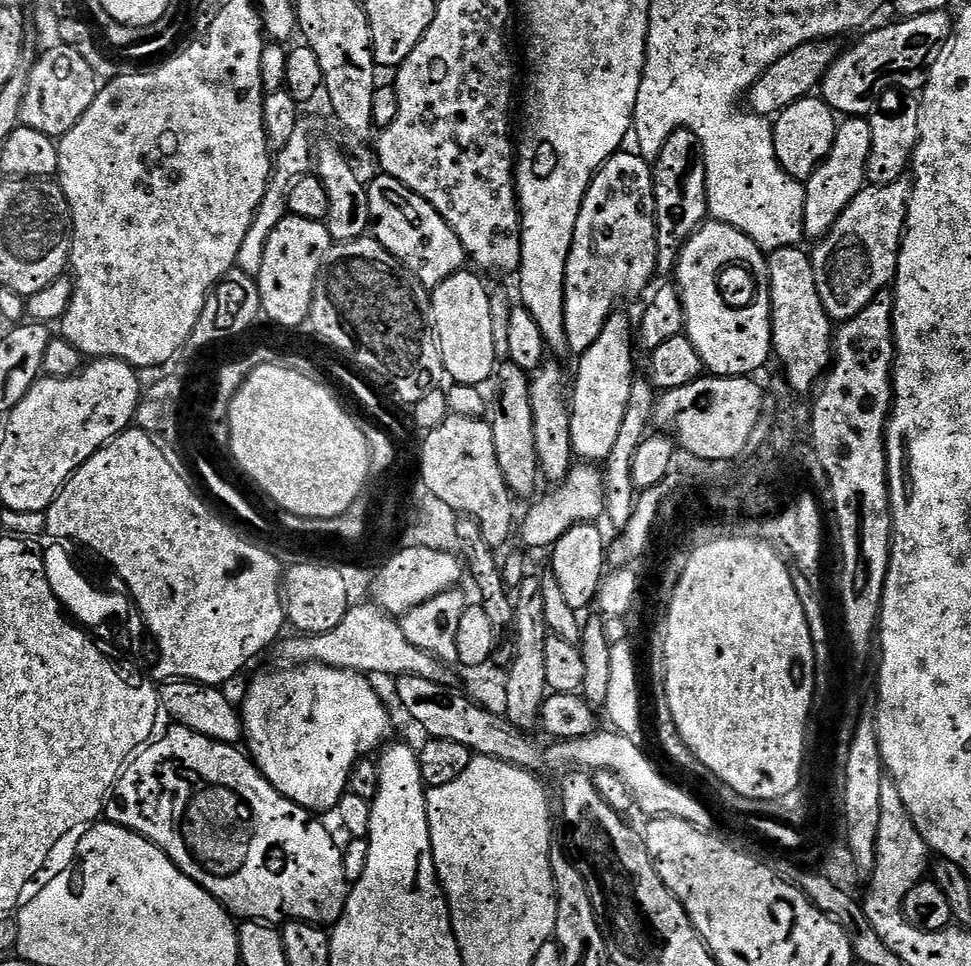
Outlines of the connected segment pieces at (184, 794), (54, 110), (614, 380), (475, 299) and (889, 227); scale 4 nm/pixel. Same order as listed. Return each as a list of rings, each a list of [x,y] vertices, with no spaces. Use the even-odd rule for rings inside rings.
[[[172,726],[172,729],[161,740],[153,739],[151,743],[141,748],[131,763],[120,773],[104,812],[105,816],[117,820],[118,826],[126,826],[131,832],[137,832],[140,836],[147,838],[151,844],[161,848],[190,879],[198,882],[198,886],[202,886],[202,890],[210,893],[222,907],[228,909],[233,917],[241,916],[239,918],[241,921],[267,922],[276,926],[281,922],[301,920],[307,924],[331,926],[340,919],[340,915],[344,912],[350,891],[350,881],[346,878],[341,845],[336,845],[335,838],[328,833],[327,826],[320,821],[323,819],[317,818],[302,806],[290,802],[290,798],[286,798],[278,790],[274,790],[274,786],[270,786],[267,778],[257,770],[256,765],[237,745],[223,744],[206,738],[189,728]]]
[[[61,43],[55,47],[49,52],[39,53],[36,66],[30,73],[20,122],[25,128],[33,128],[47,136],[59,138],[78,126],[78,118],[90,110],[90,102],[94,102],[102,84],[90,62],[86,62],[78,50],[67,48]]]
[[[616,310],[599,332],[596,341],[585,350],[580,360],[580,369],[576,372],[576,390],[574,388],[570,394],[572,451],[584,462],[607,461],[614,450],[637,375],[636,364],[632,361],[633,321],[631,324],[620,310]]]
[[[468,271],[456,272],[450,278],[446,278],[446,282],[431,289],[431,317],[436,329],[436,341],[440,343],[445,373],[455,383],[484,386],[491,376],[493,379],[498,368],[494,346],[492,296],[484,289],[483,282],[475,276],[477,273]]]
[[[905,178],[890,182],[890,186],[866,186],[846,206],[846,210],[834,222],[831,232],[811,249],[814,282],[822,298],[822,306],[828,311],[833,321],[843,322],[854,318],[870,302],[881,295],[884,287],[896,279],[896,267],[900,257],[900,241],[904,239],[904,229],[908,222],[908,203],[912,197],[912,180]]]

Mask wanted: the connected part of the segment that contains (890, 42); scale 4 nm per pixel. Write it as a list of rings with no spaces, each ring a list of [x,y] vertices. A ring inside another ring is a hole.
[[[943,11],[900,18],[897,24],[874,29],[853,48],[845,52],[843,49],[824,75],[823,100],[841,117],[867,117],[876,111],[878,101],[887,93],[897,90],[908,94],[919,93],[928,85],[928,71],[954,35],[954,20],[948,15],[947,11]]]

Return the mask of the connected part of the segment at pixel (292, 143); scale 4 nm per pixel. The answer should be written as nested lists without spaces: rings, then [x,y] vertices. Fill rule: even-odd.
[[[302,118],[297,129],[293,131],[293,135],[286,142],[286,146],[280,148],[275,155],[273,161],[272,176],[268,182],[266,194],[258,206],[254,222],[250,226],[250,230],[246,234],[246,238],[242,241],[242,250],[238,250],[238,258],[236,259],[236,268],[243,275],[257,277],[262,270],[262,257],[266,255],[266,238],[270,238],[270,234],[274,230],[274,226],[281,221],[282,217],[287,215],[287,198],[289,190],[303,176],[311,173],[314,166],[312,157],[312,132],[308,124],[308,120]]]

